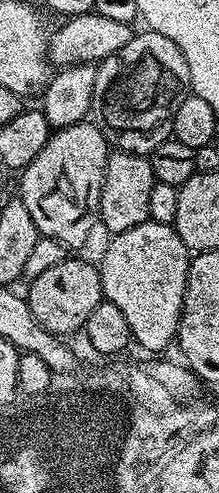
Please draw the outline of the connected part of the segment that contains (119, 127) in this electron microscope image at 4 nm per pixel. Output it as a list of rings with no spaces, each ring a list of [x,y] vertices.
[[[145,29],[143,33],[133,33],[124,48],[99,61],[96,66],[90,118],[108,141],[109,147],[124,150],[127,154],[148,156],[154,148],[158,148],[158,144],[172,137],[174,112],[178,112],[178,104],[182,104],[182,100],[188,97],[192,81],[186,56],[178,48],[178,44],[174,44],[174,40],[166,40],[166,36],[150,29]]]

